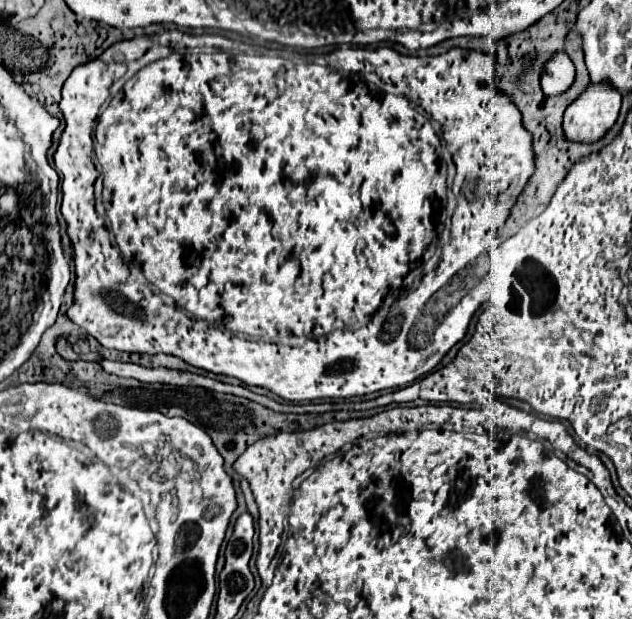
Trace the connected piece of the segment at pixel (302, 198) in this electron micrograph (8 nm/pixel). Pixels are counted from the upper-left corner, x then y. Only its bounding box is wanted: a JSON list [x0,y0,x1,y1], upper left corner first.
[53,29,535,403]

